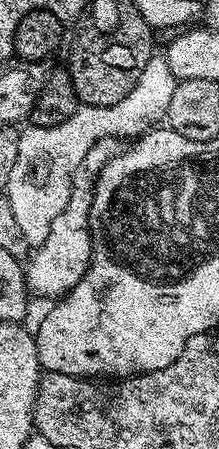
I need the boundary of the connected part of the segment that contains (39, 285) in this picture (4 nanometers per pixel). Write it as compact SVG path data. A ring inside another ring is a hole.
M96 143L89 149L89 154L85 156L84 167L78 169L73 175L73 190L67 199L67 207L63 207L63 211L59 211L59 215L55 215L47 239L32 250L31 256L24 266L23 281L30 294L60 299L77 286L79 279L83 279L83 275L89 269L93 255L91 212L89 213L89 208L93 205L93 189L89 186L87 170L95 168L97 160L101 156L103 156L102 158L106 156L103 145Z

